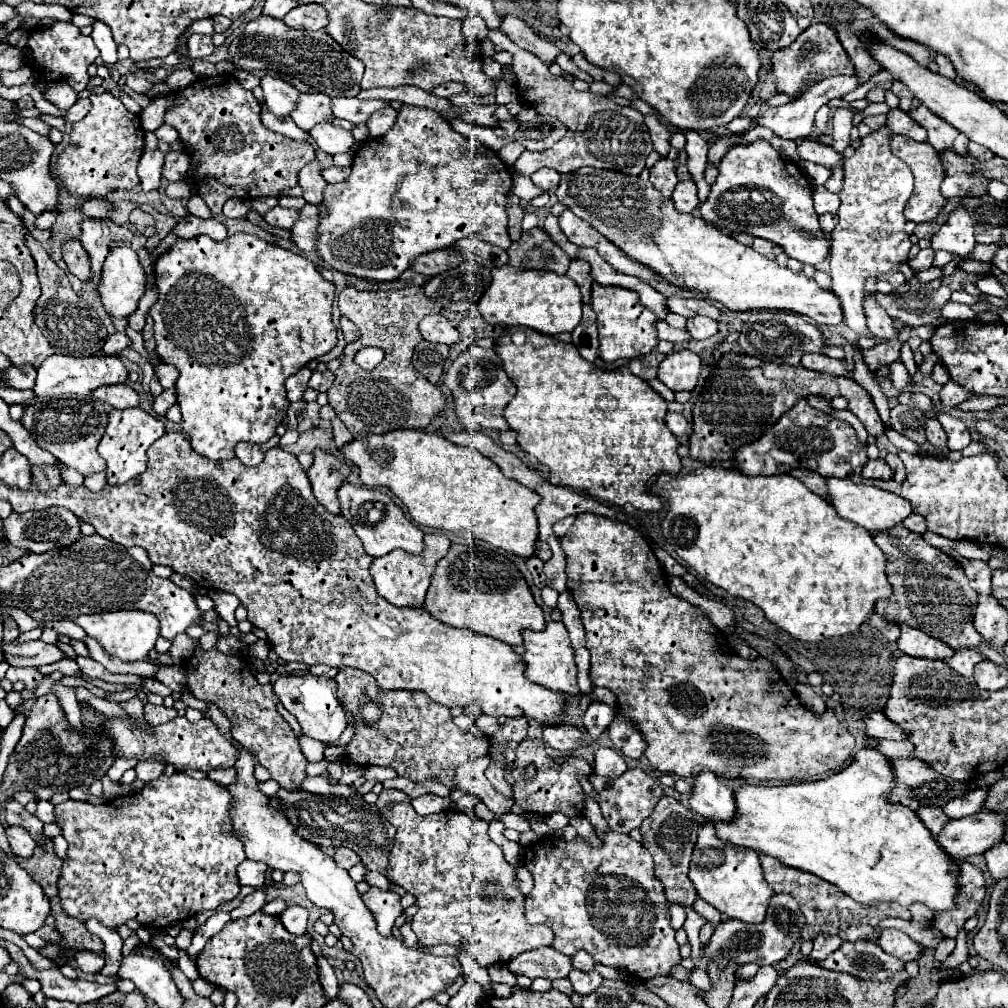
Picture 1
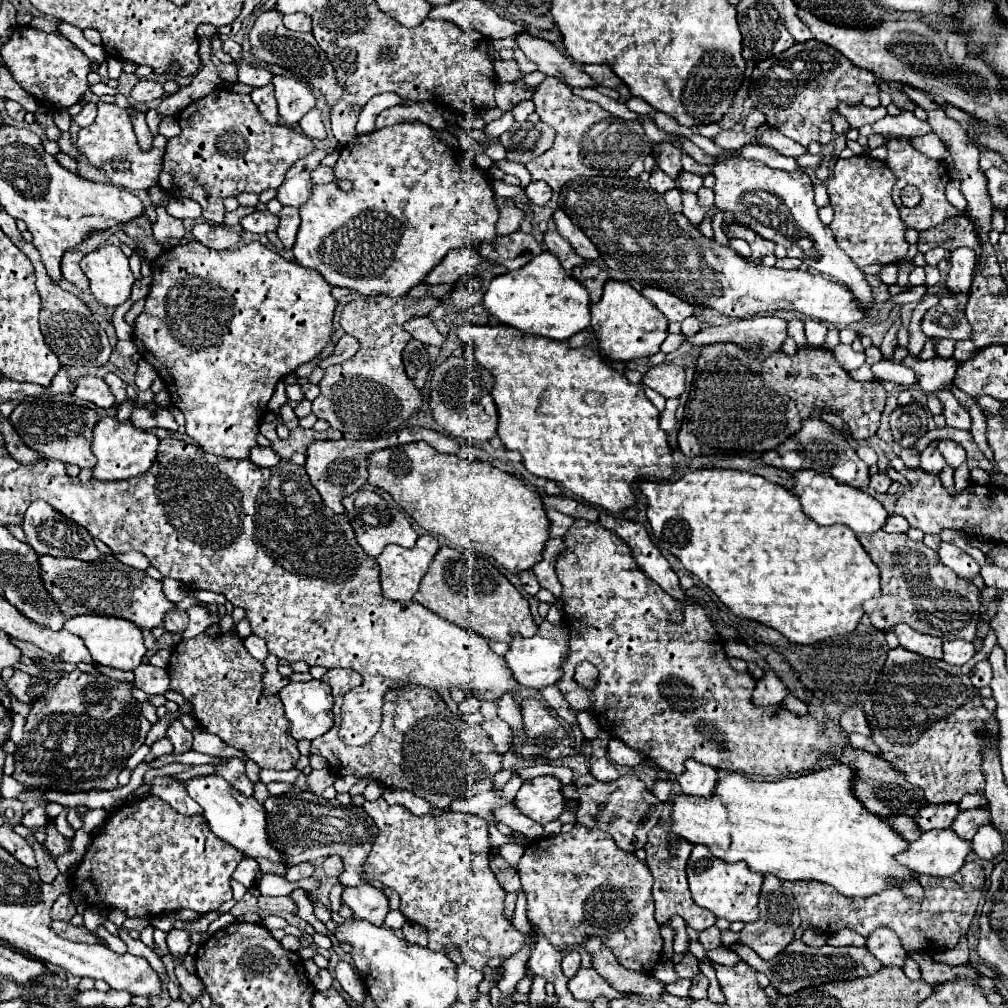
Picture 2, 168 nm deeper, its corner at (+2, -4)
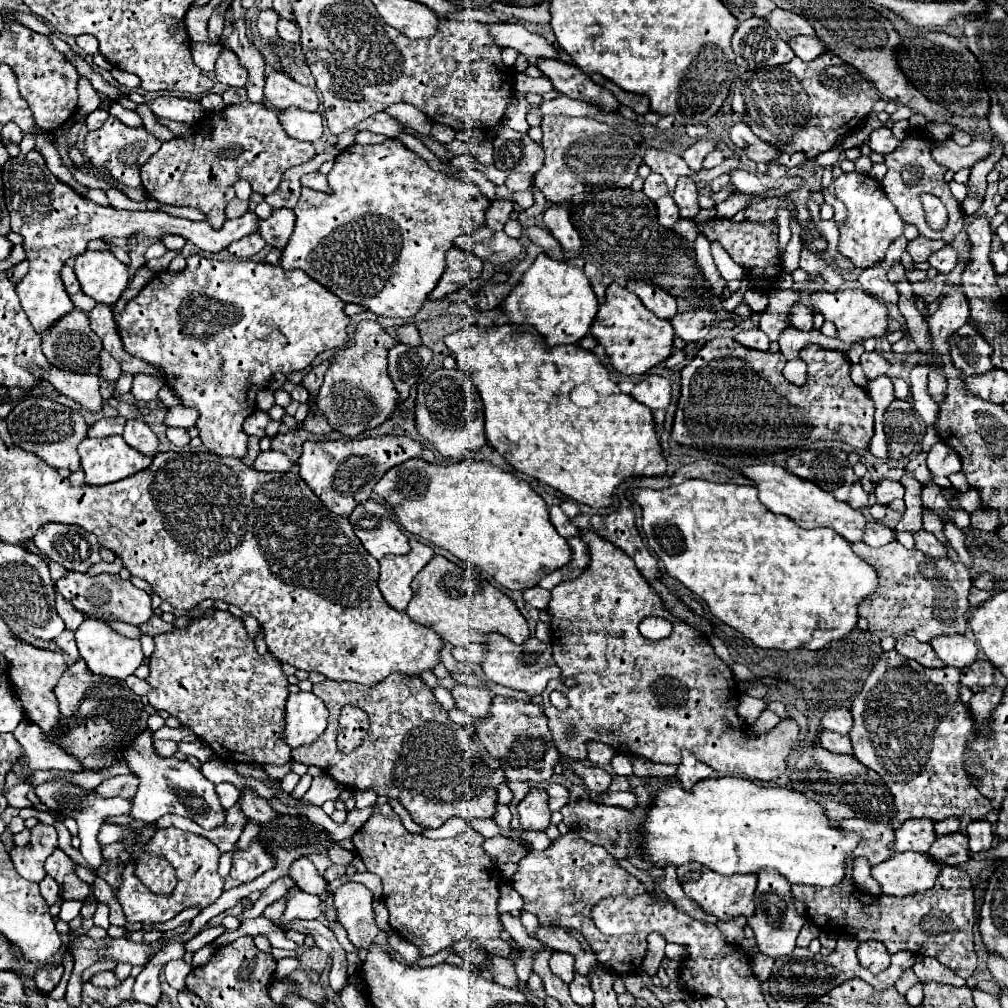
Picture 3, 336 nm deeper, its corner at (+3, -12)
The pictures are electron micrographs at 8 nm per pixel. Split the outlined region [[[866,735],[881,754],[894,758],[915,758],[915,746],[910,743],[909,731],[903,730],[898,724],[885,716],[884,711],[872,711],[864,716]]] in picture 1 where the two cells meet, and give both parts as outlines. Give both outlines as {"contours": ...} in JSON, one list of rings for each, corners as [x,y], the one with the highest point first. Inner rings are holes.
{"contours":[[[[872,711],[869,715],[864,716],[866,735],[872,741],[879,739],[887,741],[904,741],[908,740],[911,735],[909,731],[903,730],[898,724],[885,716],[884,711]]],[[[883,739],[876,740],[875,745],[881,754],[894,758],[915,758],[915,746],[910,740],[887,741]]]]}

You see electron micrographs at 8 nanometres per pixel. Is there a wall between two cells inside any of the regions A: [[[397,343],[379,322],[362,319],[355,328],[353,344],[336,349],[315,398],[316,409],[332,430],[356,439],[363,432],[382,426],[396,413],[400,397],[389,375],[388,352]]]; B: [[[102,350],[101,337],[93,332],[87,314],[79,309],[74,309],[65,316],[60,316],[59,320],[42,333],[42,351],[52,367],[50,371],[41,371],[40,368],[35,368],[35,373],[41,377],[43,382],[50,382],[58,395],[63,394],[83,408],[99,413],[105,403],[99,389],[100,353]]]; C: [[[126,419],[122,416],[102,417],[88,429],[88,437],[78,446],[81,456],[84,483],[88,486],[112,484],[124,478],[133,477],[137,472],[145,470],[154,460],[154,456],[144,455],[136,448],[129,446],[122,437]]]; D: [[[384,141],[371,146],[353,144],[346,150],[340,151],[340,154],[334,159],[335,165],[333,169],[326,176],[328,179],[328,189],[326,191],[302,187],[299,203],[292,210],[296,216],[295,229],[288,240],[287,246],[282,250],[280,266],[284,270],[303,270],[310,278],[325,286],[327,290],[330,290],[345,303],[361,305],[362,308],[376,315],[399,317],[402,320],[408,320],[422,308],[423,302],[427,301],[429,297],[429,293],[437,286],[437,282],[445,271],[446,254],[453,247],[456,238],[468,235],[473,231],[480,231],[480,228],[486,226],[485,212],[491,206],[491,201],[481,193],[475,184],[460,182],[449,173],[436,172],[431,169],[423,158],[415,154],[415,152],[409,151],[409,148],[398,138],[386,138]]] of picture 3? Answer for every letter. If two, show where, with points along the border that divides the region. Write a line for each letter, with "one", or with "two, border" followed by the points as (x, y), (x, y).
A: one
B: two, border (52, 367), (77, 373), (99, 375)
C: two, border (121, 435), (104, 437), (88, 437)
D: one

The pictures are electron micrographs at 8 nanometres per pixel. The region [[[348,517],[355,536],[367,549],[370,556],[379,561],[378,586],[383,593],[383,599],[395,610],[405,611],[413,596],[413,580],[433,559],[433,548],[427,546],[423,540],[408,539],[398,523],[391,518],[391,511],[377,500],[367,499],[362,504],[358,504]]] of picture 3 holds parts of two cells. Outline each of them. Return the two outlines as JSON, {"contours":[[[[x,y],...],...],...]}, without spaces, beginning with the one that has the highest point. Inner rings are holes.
{"contours":[[[[377,500],[358,504],[348,517],[355,536],[376,560],[387,554],[405,555],[411,551],[410,539],[391,518],[391,511]]],[[[410,539],[411,551],[405,555],[387,554],[379,561],[379,590],[395,610],[405,611],[413,596],[415,576],[433,559],[434,551],[425,541]]]]}

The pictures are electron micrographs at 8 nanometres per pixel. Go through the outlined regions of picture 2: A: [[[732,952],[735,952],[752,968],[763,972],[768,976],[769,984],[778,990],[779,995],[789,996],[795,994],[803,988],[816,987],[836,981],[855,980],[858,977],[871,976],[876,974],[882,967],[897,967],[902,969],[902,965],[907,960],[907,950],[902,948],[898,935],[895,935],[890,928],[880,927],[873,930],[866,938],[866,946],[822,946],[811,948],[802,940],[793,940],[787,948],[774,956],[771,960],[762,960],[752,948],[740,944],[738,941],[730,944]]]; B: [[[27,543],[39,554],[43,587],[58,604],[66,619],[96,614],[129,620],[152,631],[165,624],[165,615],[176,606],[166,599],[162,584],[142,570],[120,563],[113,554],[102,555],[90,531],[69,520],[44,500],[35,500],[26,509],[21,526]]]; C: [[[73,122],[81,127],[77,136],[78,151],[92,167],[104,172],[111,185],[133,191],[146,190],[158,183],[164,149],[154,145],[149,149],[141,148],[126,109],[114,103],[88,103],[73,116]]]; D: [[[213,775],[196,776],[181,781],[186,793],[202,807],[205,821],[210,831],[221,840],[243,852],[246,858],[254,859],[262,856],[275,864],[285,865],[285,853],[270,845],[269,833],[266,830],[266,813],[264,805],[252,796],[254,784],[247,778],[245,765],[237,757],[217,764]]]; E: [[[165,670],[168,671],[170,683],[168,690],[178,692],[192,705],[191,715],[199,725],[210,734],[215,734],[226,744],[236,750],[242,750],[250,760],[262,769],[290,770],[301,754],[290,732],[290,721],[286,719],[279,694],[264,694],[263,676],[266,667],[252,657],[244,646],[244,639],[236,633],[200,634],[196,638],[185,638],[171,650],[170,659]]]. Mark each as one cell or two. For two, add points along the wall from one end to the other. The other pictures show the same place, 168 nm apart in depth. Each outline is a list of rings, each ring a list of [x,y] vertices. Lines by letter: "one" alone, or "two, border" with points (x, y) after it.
A: two, border (865, 947), (874, 957), (883, 966)
B: two, border (103, 555), (93, 561), (84, 561), (74, 557), (56, 557), (49, 554), (39, 556)
C: two, border (97, 104), (93, 122), (81, 127)
D: two, border (214, 774), (221, 775), (237, 791), (251, 796)
E: one

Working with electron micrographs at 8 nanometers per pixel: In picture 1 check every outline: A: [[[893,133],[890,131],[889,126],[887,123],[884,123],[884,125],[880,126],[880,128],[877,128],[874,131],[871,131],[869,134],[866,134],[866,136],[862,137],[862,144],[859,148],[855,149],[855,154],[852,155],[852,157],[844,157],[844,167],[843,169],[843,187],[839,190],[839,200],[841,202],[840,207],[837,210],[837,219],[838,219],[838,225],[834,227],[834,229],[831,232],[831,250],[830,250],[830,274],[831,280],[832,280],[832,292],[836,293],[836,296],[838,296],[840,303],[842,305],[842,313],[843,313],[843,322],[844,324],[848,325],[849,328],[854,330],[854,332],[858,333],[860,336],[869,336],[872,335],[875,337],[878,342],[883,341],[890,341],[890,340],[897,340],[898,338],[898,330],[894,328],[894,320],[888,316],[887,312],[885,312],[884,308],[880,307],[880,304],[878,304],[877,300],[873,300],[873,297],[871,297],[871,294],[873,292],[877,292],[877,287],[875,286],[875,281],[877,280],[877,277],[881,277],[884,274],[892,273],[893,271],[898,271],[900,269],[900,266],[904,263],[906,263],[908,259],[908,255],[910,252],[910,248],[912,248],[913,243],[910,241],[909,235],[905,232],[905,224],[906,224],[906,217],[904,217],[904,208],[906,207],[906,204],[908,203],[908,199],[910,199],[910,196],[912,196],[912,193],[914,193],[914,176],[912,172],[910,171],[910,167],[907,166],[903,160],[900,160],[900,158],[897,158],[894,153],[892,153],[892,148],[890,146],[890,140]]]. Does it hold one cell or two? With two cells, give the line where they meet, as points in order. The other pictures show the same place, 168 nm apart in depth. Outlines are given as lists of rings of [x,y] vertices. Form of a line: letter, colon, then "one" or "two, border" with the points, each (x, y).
A: two, border (876, 277), (871, 276), (862, 290), (861, 305), (871, 334)

